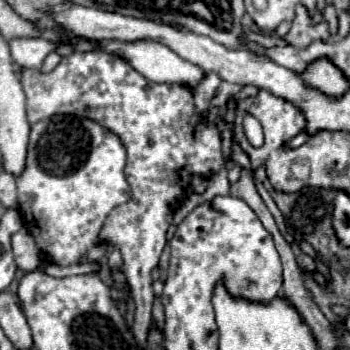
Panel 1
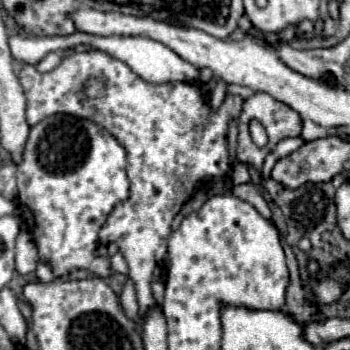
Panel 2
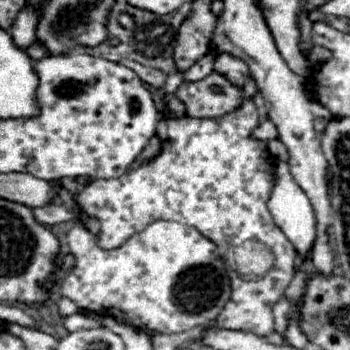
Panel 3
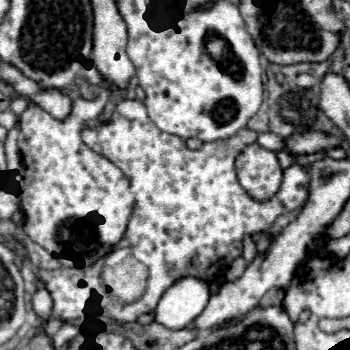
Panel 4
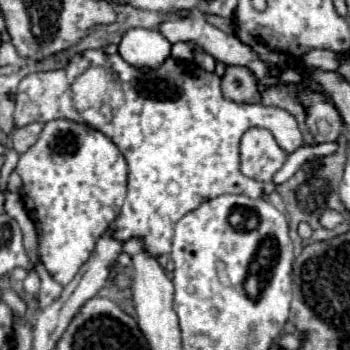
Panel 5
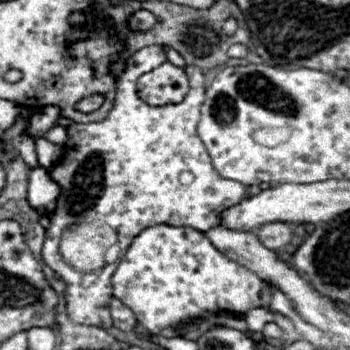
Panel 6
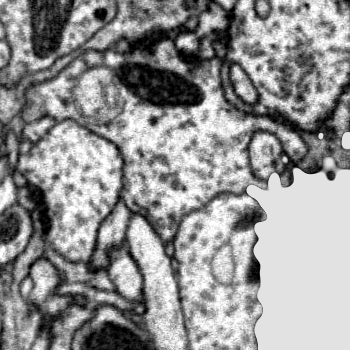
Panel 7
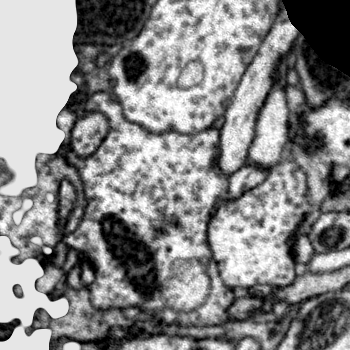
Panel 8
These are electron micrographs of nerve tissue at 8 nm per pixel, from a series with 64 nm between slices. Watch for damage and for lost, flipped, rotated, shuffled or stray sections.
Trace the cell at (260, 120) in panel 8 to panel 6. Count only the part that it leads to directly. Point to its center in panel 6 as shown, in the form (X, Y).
(274, 235)

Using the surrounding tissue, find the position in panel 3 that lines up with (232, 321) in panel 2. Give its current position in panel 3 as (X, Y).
(31, 111)

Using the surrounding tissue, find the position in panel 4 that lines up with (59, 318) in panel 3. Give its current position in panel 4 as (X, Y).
(0, 119)

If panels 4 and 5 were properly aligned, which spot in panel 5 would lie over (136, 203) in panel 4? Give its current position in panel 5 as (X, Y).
(130, 160)

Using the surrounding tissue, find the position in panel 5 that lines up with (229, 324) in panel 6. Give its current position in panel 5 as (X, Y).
(31, 241)

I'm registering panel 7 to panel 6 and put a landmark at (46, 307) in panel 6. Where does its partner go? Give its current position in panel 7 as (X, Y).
(33, 57)

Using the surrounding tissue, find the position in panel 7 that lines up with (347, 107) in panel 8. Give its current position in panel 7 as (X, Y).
(80, 334)

